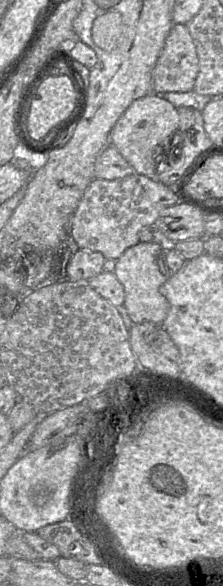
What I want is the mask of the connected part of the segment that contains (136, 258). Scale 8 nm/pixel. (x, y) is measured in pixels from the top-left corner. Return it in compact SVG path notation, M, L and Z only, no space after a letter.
M139 242L115 262L114 274L125 291L124 307L134 324L150 322L162 325L168 315L169 303L159 291L160 286L172 276L166 260L167 250L168 245Z

